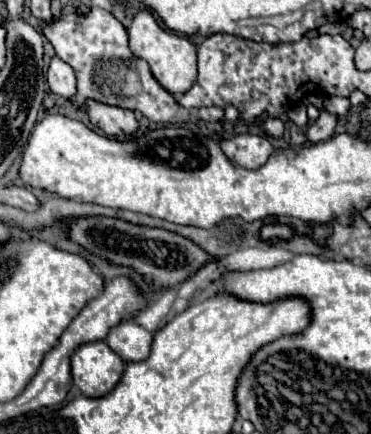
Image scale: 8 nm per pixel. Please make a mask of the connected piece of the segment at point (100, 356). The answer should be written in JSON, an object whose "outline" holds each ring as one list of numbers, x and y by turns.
{"outline":[[104,343,80,345,72,355,72,381,86,397,108,395,124,375,126,363]]}

